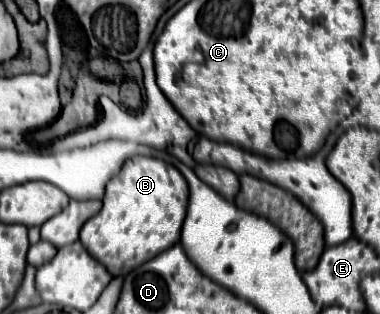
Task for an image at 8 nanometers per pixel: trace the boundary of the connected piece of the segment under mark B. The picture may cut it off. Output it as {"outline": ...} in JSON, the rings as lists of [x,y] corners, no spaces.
{"outline":[[[133,156],[123,164],[121,172],[109,180],[103,208],[83,224],[79,242],[97,262],[103,262],[113,276],[125,276],[135,270],[135,266],[141,266],[179,242],[187,200],[189,186],[177,168],[163,160]]]}

